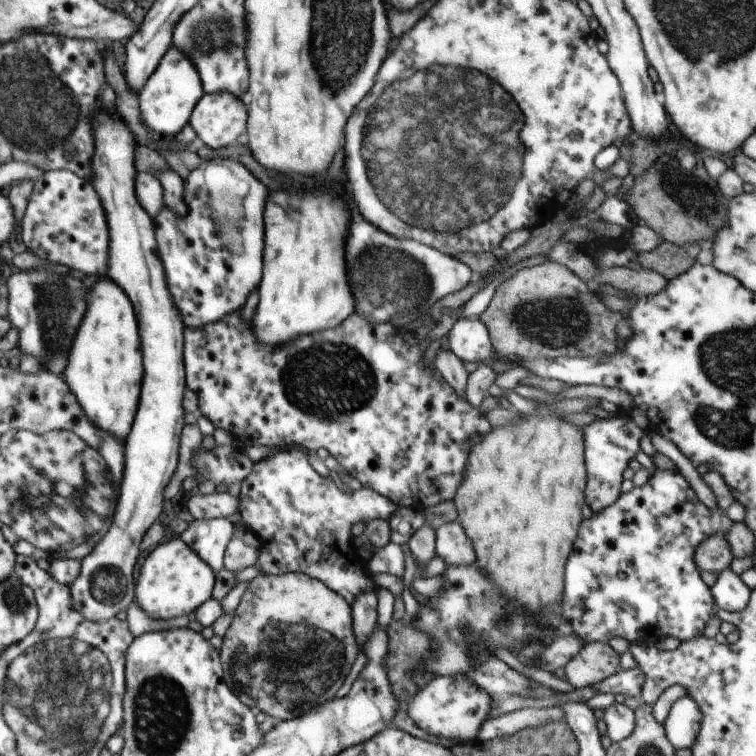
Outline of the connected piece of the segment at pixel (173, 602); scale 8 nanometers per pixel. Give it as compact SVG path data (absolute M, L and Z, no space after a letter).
M180 538L165 540L145 558L134 585L134 602L150 618L169 620L195 612L200 604L213 598L216 572Z

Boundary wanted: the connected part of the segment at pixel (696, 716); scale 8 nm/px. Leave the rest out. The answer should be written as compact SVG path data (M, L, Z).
M690 696L676 700L663 723L666 737L675 750L691 748L698 736L702 714Z

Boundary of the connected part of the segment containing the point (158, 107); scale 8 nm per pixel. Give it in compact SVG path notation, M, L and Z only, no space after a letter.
M171 45L137 96L141 122L144 122L143 126L147 130L154 130L162 136L174 136L186 126L196 102L203 95L205 93L196 66L190 62L188 56L184 56L178 48Z

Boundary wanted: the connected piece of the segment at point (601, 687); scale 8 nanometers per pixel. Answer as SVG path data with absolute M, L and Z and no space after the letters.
M636 667L633 670L620 669L616 674L590 687L598 693L624 694L625 697L641 699L642 684L644 684L644 672Z

